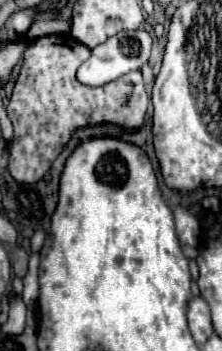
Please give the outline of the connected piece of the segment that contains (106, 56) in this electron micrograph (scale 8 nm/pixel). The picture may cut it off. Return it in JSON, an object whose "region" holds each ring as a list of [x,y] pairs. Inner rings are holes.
{"region":[[[136,29],[136,31],[122,31],[114,37],[110,37],[110,41],[104,41],[102,45],[94,47],[92,49],[92,55],[88,61],[84,61],[78,69],[78,79],[84,83],[84,85],[92,85],[92,87],[98,87],[98,85],[104,85],[108,81],[114,81],[118,79],[120,75],[128,73],[130,67],[134,69],[140,69],[142,65],[148,63],[150,59],[150,51],[152,51],[152,37],[148,31],[144,29]]]}

